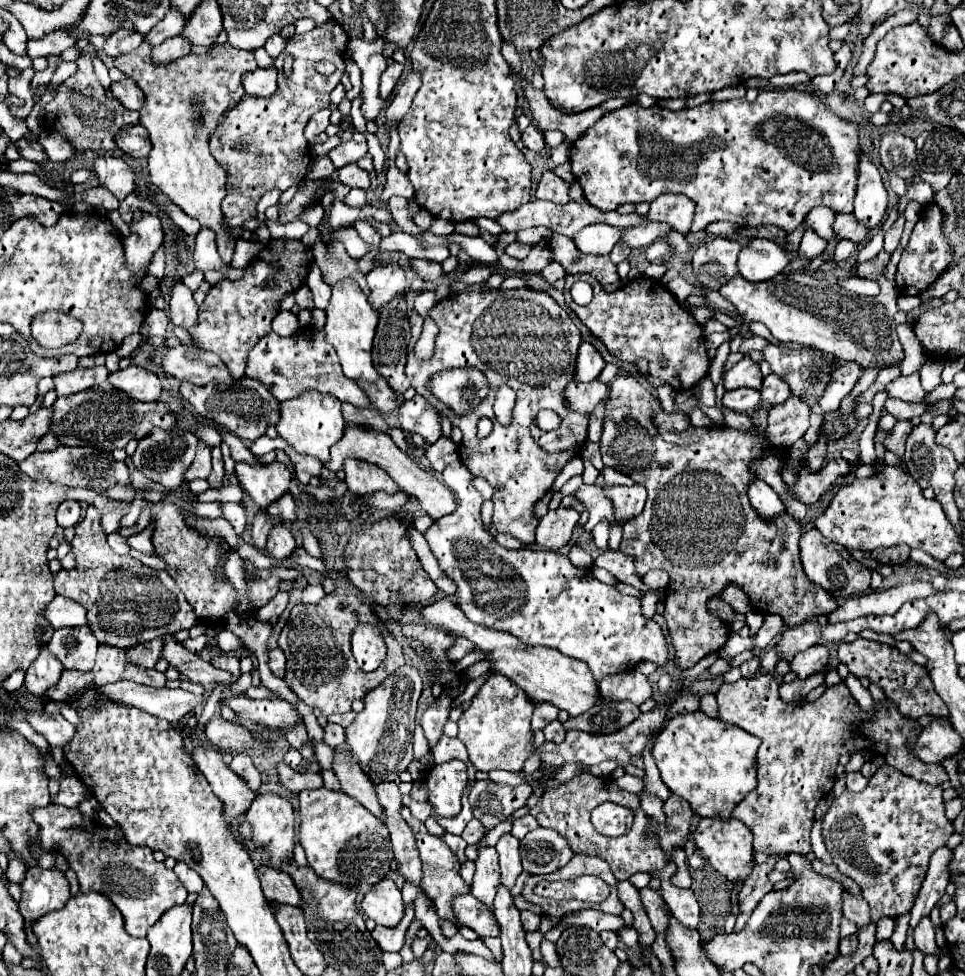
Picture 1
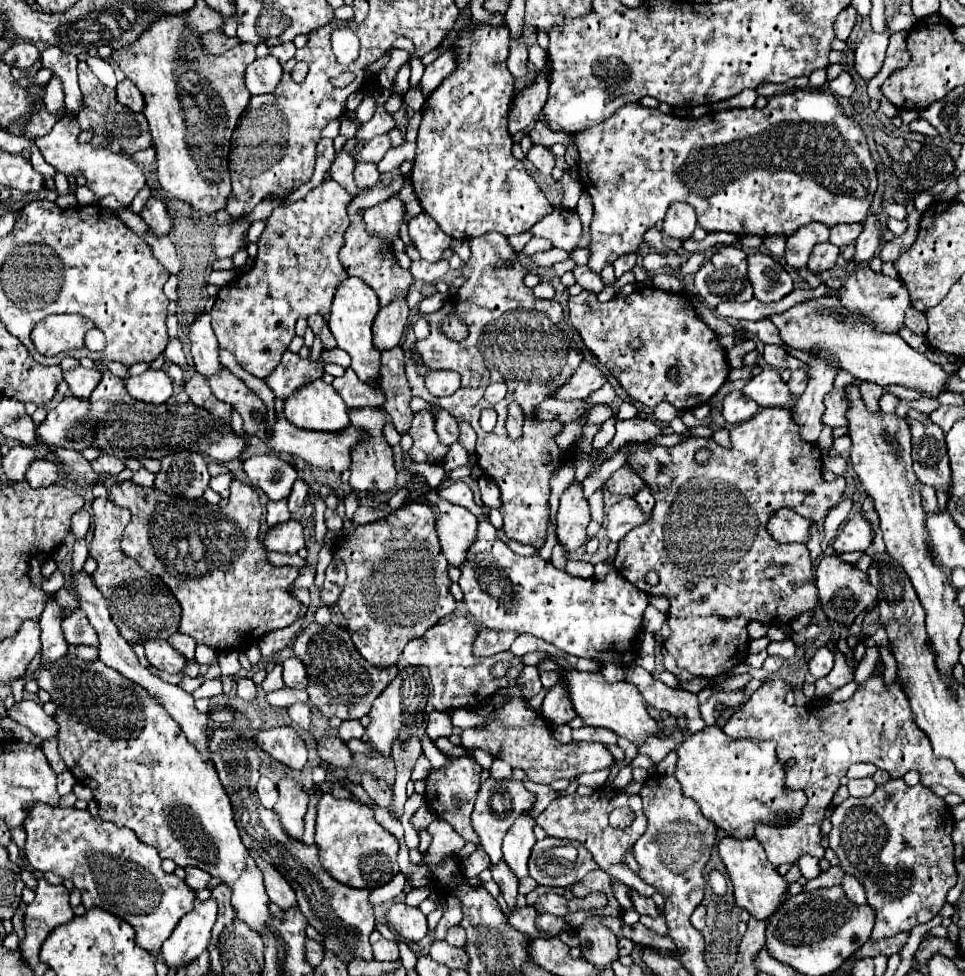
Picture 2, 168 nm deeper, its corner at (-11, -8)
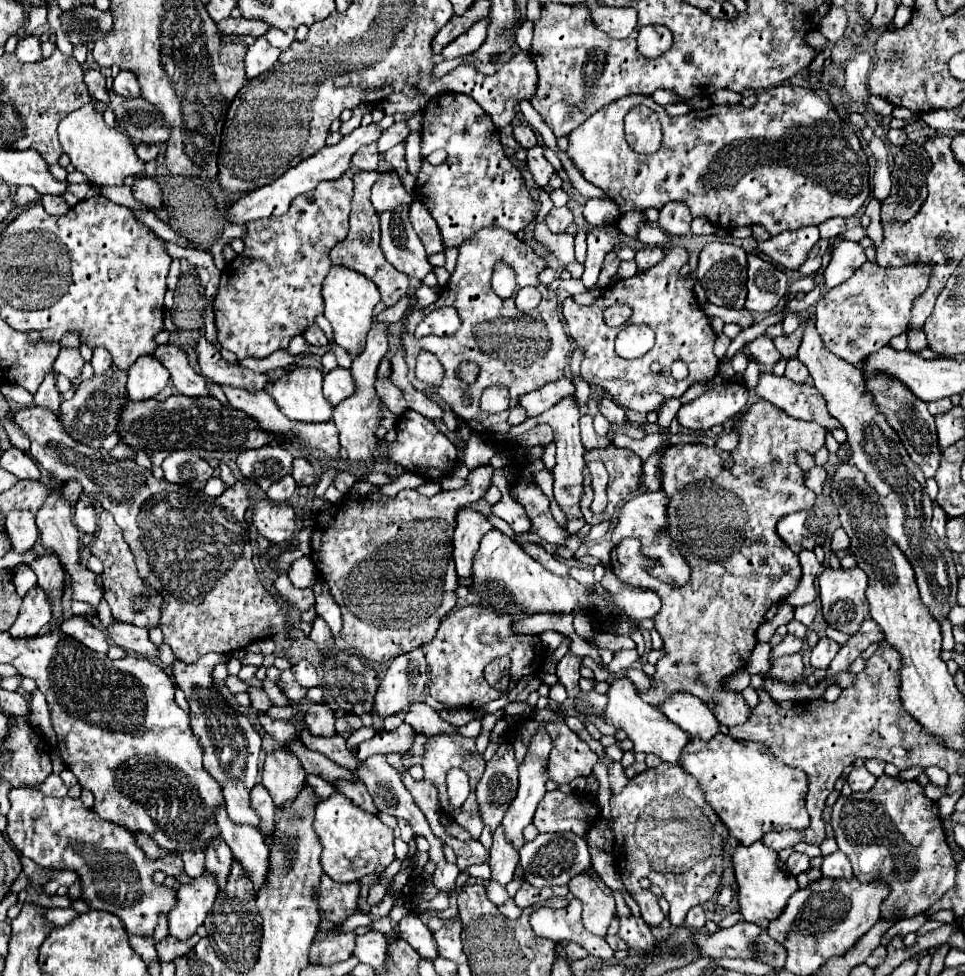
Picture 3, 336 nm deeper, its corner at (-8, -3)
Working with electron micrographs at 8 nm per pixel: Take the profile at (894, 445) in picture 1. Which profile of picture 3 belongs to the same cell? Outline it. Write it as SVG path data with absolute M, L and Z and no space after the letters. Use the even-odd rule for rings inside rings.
M935 505L935 509L933 509L933 529L937 531L939 537L945 537L945 523L947 523L947 515L943 513L943 509L939 505Z

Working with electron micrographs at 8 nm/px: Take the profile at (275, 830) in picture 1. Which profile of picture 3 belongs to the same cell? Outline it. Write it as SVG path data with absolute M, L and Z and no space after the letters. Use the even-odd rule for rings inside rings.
M289 749L267 753L261 783L269 791L277 807L283 805L287 799L295 799L303 787L303 781L305 769Z

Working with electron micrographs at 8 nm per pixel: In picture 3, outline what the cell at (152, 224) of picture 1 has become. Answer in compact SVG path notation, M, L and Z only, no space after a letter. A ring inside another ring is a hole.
M137 177L135 183L131 185L131 191L133 191L133 197L153 209L159 209L161 207L161 189L157 185L155 179L151 177Z

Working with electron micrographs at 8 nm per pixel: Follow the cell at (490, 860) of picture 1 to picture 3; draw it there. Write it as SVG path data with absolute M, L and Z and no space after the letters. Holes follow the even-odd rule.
M499 745L495 757L487 763L487 769L477 785L477 801L483 823L493 831L501 823L507 807L517 793L517 761L513 745Z

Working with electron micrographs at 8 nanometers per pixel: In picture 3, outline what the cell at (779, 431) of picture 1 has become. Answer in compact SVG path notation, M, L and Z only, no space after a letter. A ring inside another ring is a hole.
M865 261L853 277L837 289L827 291L815 305L817 331L831 353L839 353L851 365L859 365L871 353L877 353L895 335L907 331L913 301L925 293L931 279L931 265L911 263L903 267L879 267Z

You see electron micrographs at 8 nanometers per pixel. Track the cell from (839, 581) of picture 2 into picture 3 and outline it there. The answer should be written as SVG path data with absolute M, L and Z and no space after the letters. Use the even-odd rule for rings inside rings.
M827 567L821 577L819 577L819 593L821 593L821 601L823 601L823 617L827 621L829 627L847 633L847 635L855 635L863 623L863 619L867 617L867 597L865 597L865 589L867 589L867 575L863 569L855 567L855 569L837 569L833 571L831 567Z

